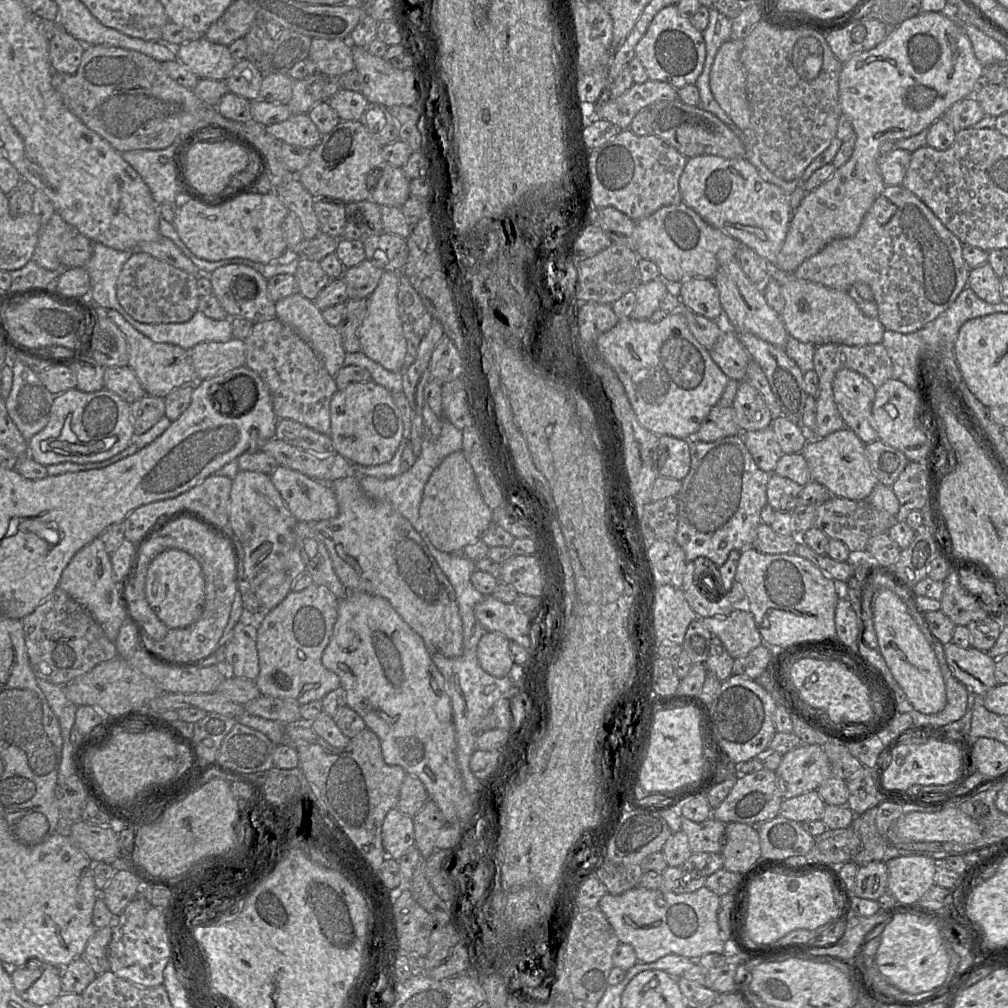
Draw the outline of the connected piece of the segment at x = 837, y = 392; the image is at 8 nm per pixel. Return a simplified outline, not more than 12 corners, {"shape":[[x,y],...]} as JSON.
{"shape":[[839,370],[834,401],[845,426],[864,444],[878,439],[875,387]]}

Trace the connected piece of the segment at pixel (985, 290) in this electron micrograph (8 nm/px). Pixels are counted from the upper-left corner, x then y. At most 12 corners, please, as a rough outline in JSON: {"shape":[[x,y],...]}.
{"shape":[[986,262],[967,286],[986,303],[1001,303],[1000,278]]}

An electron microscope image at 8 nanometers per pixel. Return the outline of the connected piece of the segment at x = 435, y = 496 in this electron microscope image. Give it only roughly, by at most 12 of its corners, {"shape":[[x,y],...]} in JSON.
{"shape":[[462,451],[423,490],[419,516],[439,551],[461,553],[492,522]]}

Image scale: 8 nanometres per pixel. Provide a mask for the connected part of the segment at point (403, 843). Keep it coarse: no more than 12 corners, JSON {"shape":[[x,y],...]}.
{"shape":[[391,809],[382,825],[387,856],[415,845],[413,817]]}

